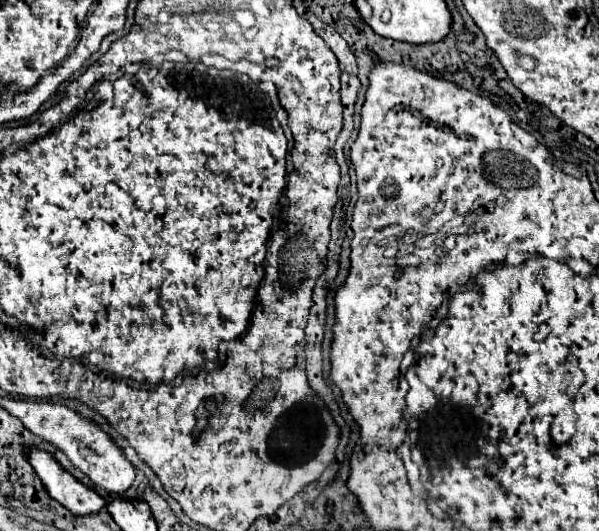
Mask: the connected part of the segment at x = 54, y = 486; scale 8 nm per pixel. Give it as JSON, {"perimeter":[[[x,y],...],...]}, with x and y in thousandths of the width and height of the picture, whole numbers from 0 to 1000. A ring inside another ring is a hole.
{"perimeter":[[[50,847],[50,866],[73,908],[80,930],[114,957],[120,968],[160,968],[177,953],[177,942],[164,934],[157,923],[134,911],[120,893],[114,893],[80,851],[73,847]]]}

